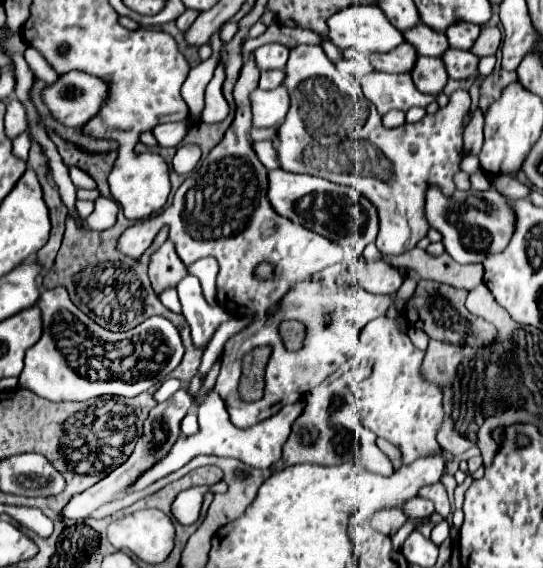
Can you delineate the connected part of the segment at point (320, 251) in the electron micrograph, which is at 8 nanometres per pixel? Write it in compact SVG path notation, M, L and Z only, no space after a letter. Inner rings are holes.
M250 55L234 87L236 117L232 127L200 167L186 175L172 205L158 215L170 227L170 241L184 265L192 265L202 257L214 257L218 261L218 303L234 317L268 313L292 283L342 261L342 249L336 243L292 223L290 219L284 219L282 215L276 215L268 203L268 169L254 153L250 139L250 131L254 127L250 95L258 87L258 79L260 71ZM260 261L274 263L278 279L260 283L254 277L254 267Z

